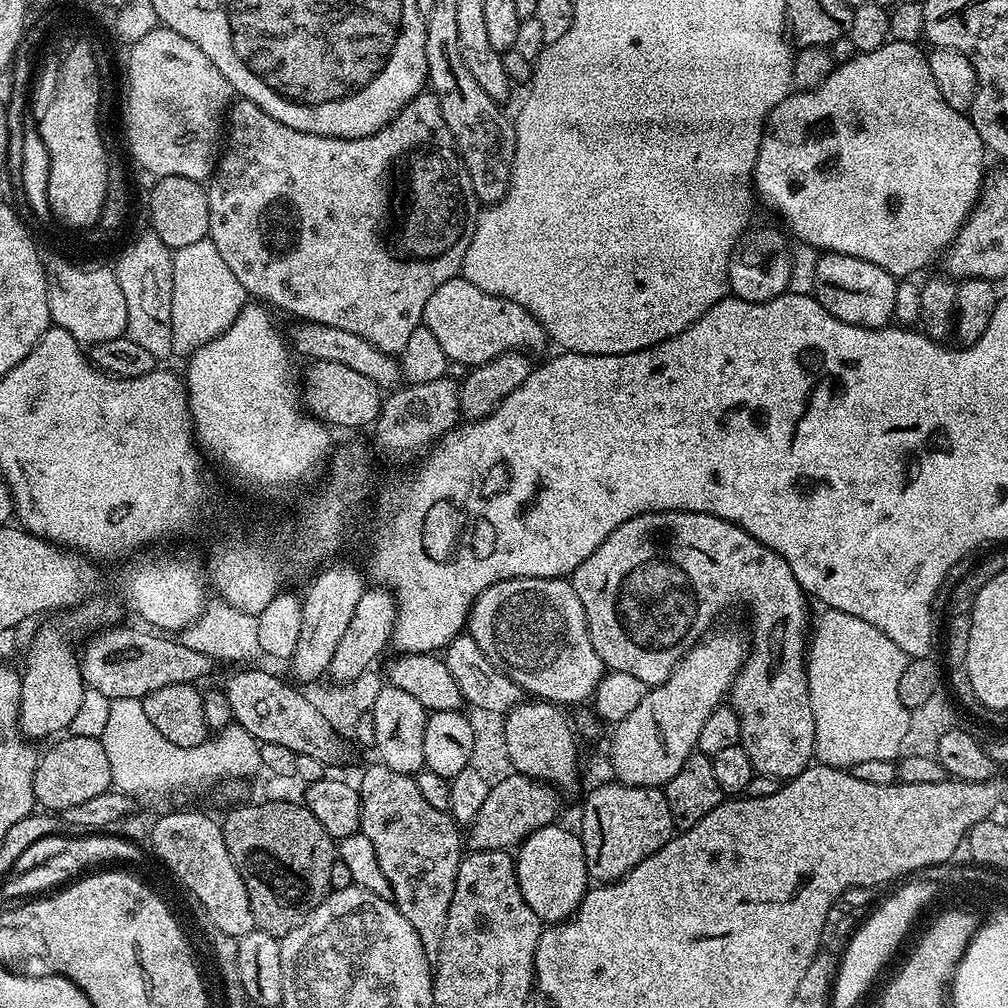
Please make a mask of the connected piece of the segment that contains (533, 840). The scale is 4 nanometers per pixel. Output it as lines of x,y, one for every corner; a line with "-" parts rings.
553,822
537,832
531,832
519,845
514,856
522,898
526,898
526,906
530,906
530,910
534,910
534,914
538,914
541,922
548,926
559,924
573,916
590,887
584,847
579,835
573,829
571,832
558,825
559,823

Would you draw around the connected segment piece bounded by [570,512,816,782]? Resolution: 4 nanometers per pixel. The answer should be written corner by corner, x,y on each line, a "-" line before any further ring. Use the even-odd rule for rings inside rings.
647,512
622,522
622,526
618,526
614,530
614,534
610,534
606,538
606,542
602,542
602,546
598,546
598,550
594,550
594,554
590,554
590,558
586,558
586,562
582,562
572,571
570,579
578,594
578,602
582,602
582,610
586,614
590,642
594,646
594,650
598,650
598,658
602,658
605,669
634,674
634,678
642,678
642,682
649,686
655,686
668,680
668,675
672,673
676,663
708,635
710,629
715,625
712,623
715,622
719,612
726,611
731,604
745,604
748,607
748,616
752,619
752,640
750,636
750,647
747,649
744,665
734,678
730,689
730,707
734,709
740,719
739,744
744,747
746,754
750,754
753,773
762,776
773,776
775,780
787,782
798,774
802,774
804,768
809,767
816,750
814,714
810,710
808,669
806,667
806,649
810,643
810,616
808,620
810,600
802,590
798,578
794,578
794,570
790,570
790,566
786,566
786,562
777,552
770,550
762,542
758,542
746,530
742,530
739,524
732,524
729,520
712,516
708,512

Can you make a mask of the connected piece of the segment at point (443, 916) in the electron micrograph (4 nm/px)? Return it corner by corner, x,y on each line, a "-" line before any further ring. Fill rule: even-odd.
373,762
373,764
363,772
360,778
360,784
358,783
358,791
360,793
360,829
361,832
366,834
366,838
369,838
370,842
373,843
374,852
378,857
378,864
382,872
386,875
387,881
390,882
393,904
402,916
410,922
410,926
413,926
414,930
418,931
418,938
420,938
422,942
424,951
427,952
430,958
434,958
437,953
440,952
442,937
445,933
446,922
449,918
450,902
453,901
454,886
457,884
457,870
464,852
461,829
451,816
451,813
437,810
434,806
427,804
426,798
418,791
415,777
404,775
400,771
390,770
385,764

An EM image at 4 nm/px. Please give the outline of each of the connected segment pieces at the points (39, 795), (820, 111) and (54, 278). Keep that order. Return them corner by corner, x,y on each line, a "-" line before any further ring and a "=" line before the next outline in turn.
71,734
57,739
53,748
48,748
37,759
34,774
36,804
52,814
62,814
70,806
95,798
113,787
109,759
103,744
94,737
78,737
=
889,39
878,50
861,52
850,62
836,65
835,70
822,82
822,86
807,90
796,90
782,102
774,106
768,116
768,123
758,158
752,171
752,186
757,197
760,196
788,223
787,231
802,238
803,243
812,244
817,250
841,252
854,258
862,258
866,262
874,262
874,266
882,266
891,276
908,278
912,272
920,272
932,259
939,257
951,244
958,230
964,225
965,215
972,211
976,201
980,199
980,190
984,187
984,156
986,149
982,138
978,138
978,130
974,130
971,119
961,109
950,106
940,98
938,82
934,82
934,74
930,74
928,57
919,43
896,41
=
55,263
46,271
50,318
55,327
69,332
82,346
110,342
110,338
118,338
127,333
126,305
109,269
101,271
97,268
82,272
66,263

